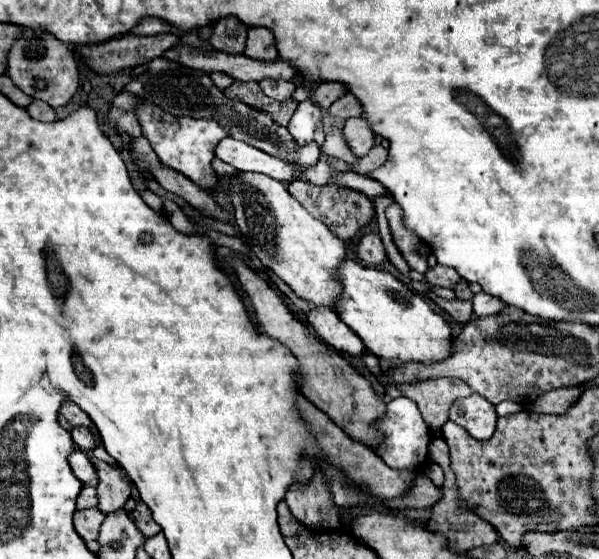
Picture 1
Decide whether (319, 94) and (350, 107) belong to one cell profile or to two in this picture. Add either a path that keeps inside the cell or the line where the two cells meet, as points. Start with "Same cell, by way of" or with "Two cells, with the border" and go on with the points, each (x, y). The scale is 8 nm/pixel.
Two cells, with the border (326, 112), (334, 101), (337, 101), (349, 92)

